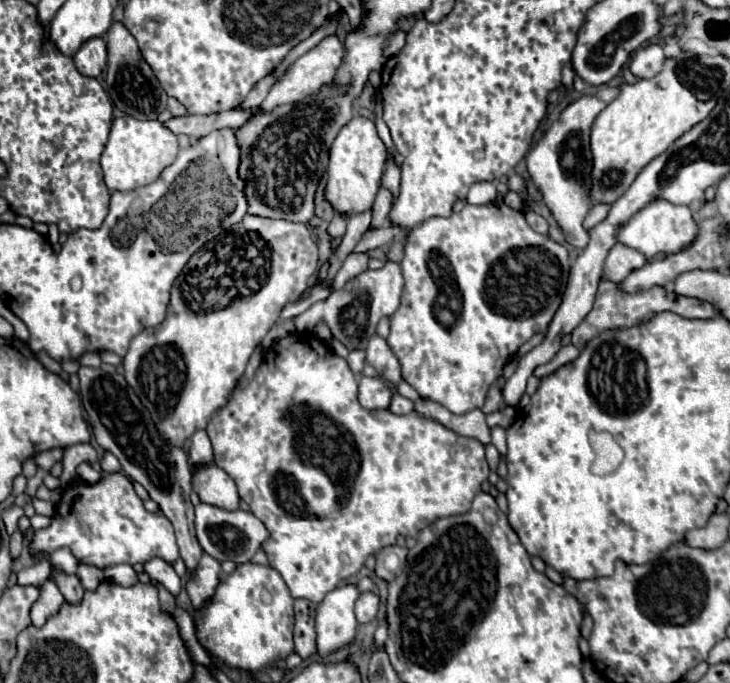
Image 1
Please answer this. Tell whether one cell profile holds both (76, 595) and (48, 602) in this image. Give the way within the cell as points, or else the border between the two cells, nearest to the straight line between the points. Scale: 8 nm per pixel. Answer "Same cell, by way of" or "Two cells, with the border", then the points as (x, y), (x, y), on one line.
Two cells, with the border (51, 577), (61, 590), (66, 602)

